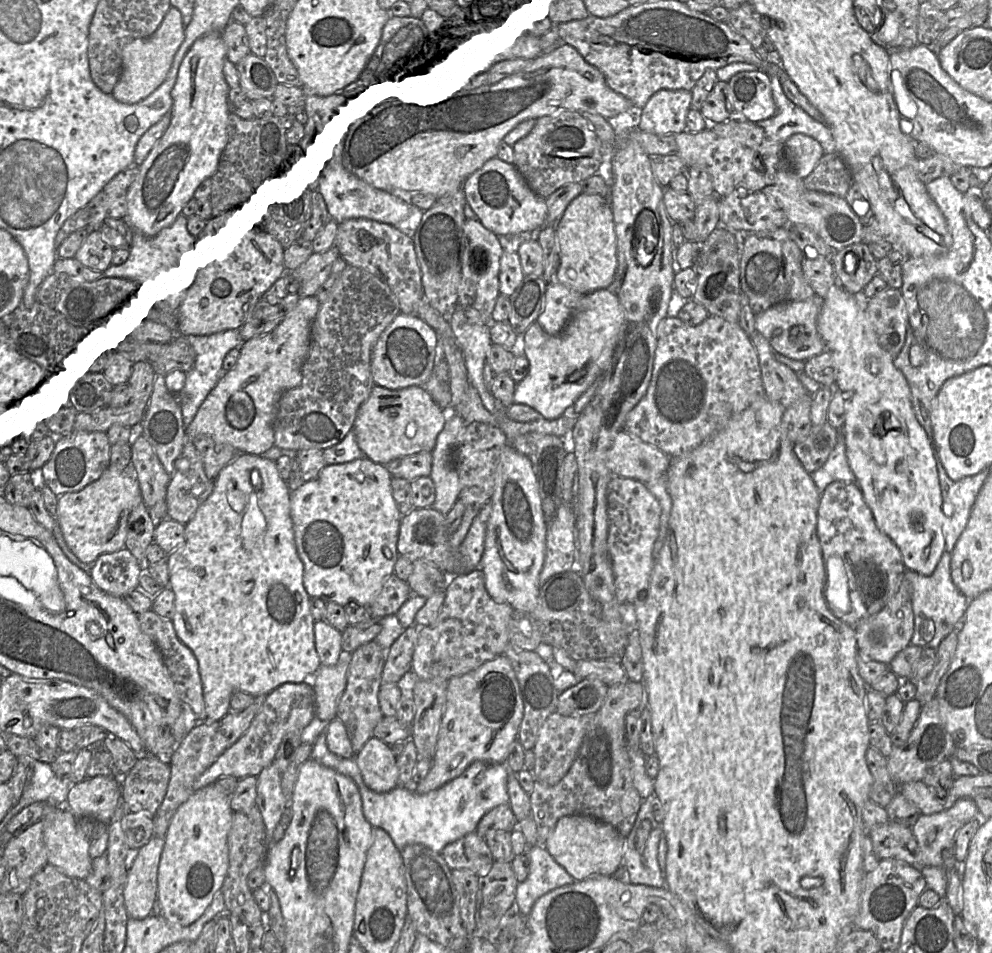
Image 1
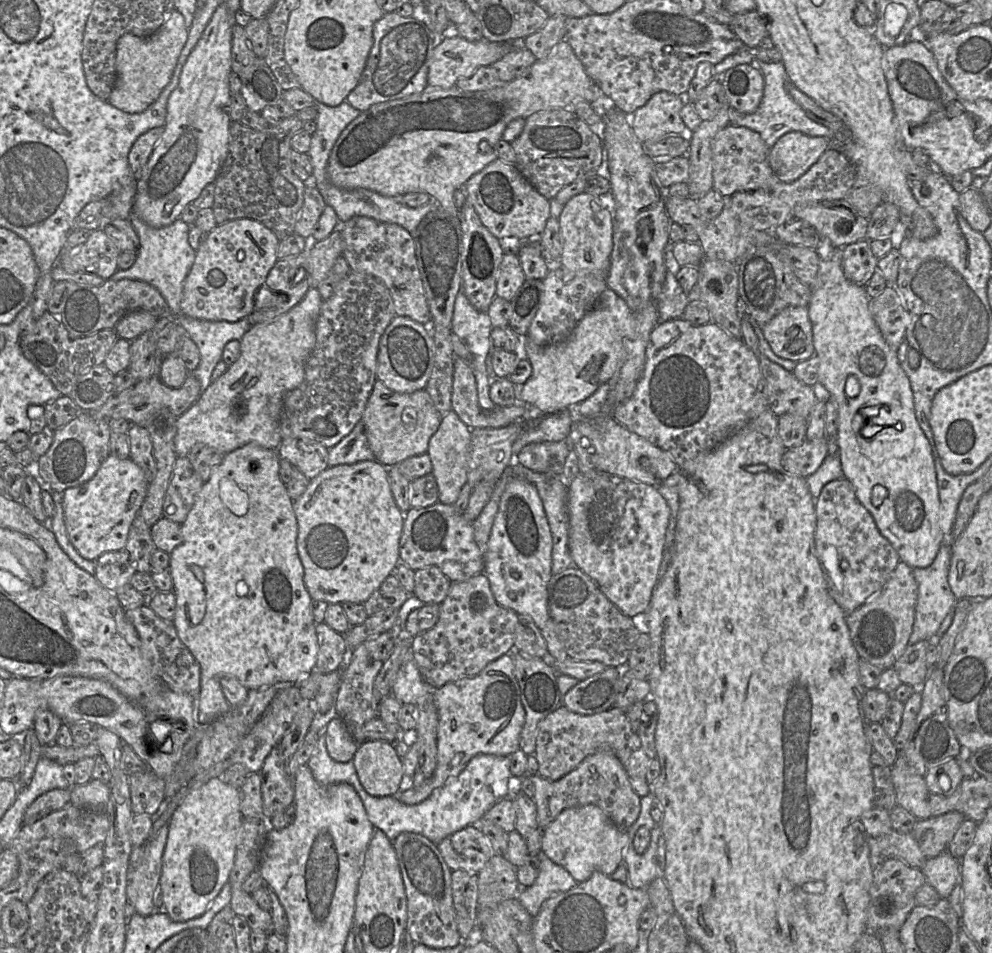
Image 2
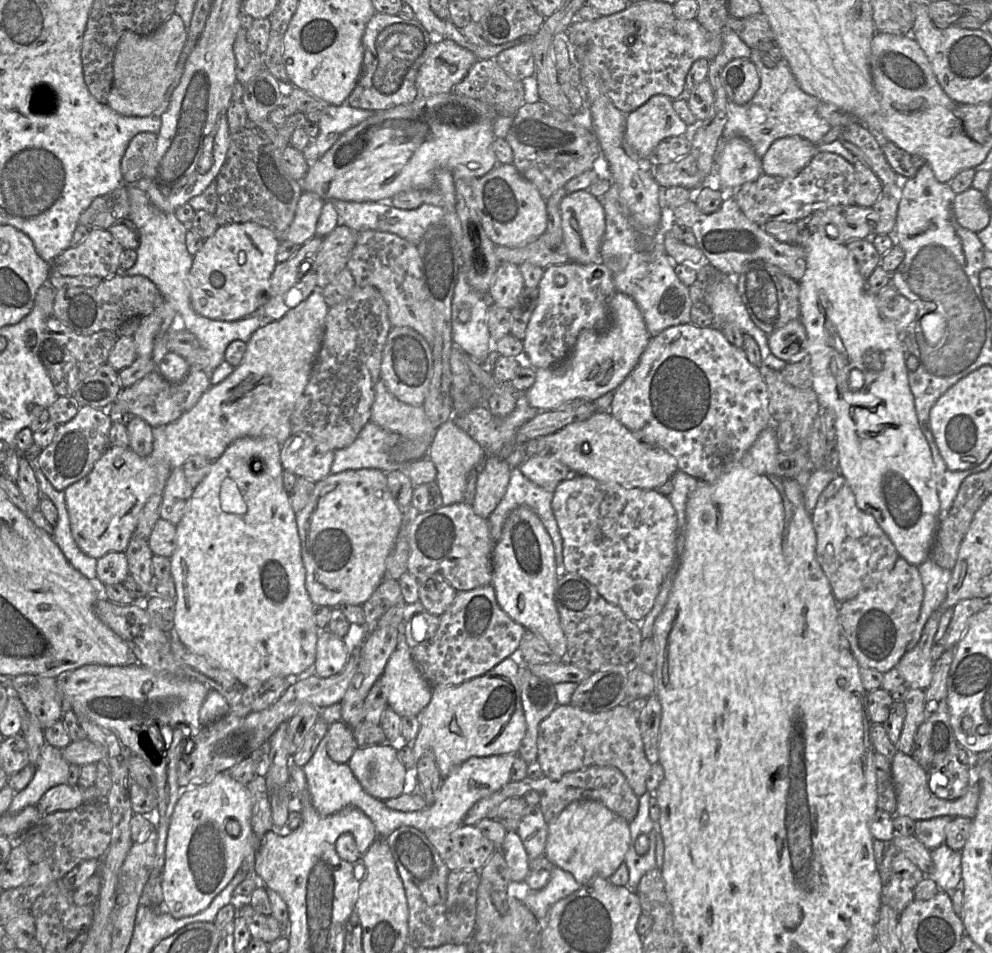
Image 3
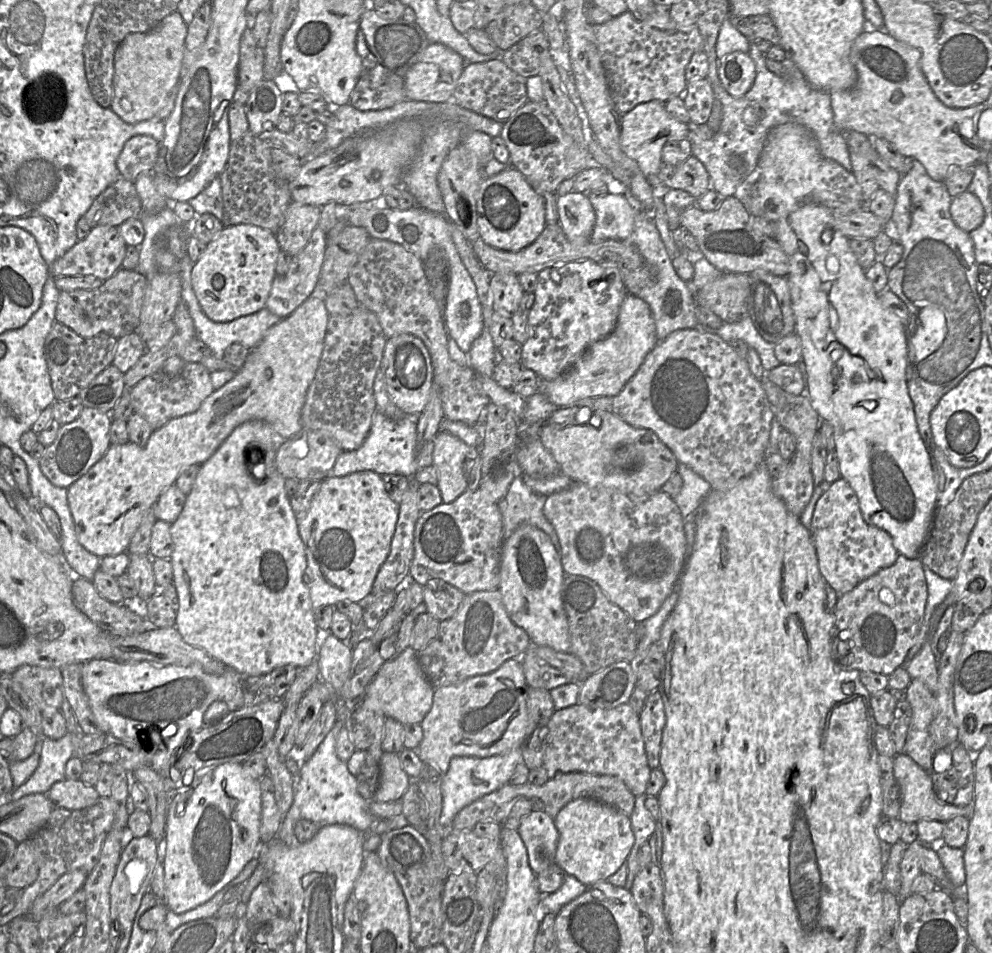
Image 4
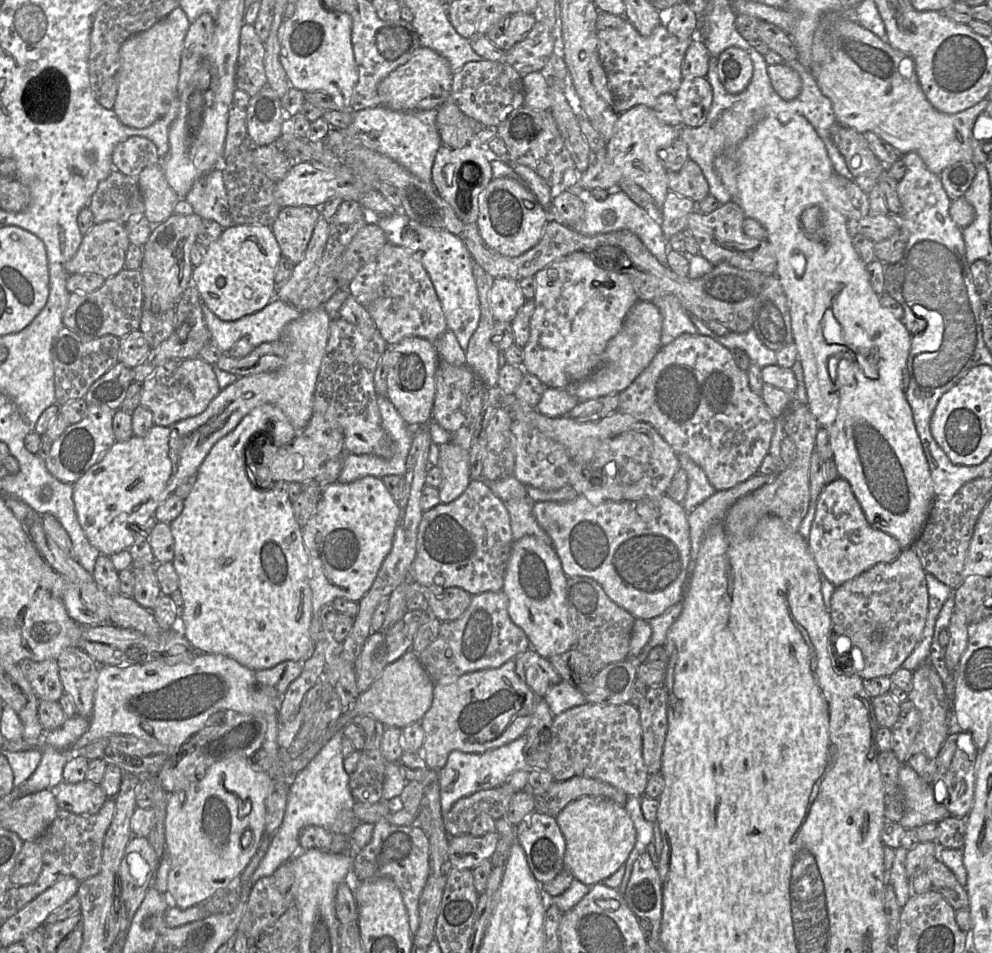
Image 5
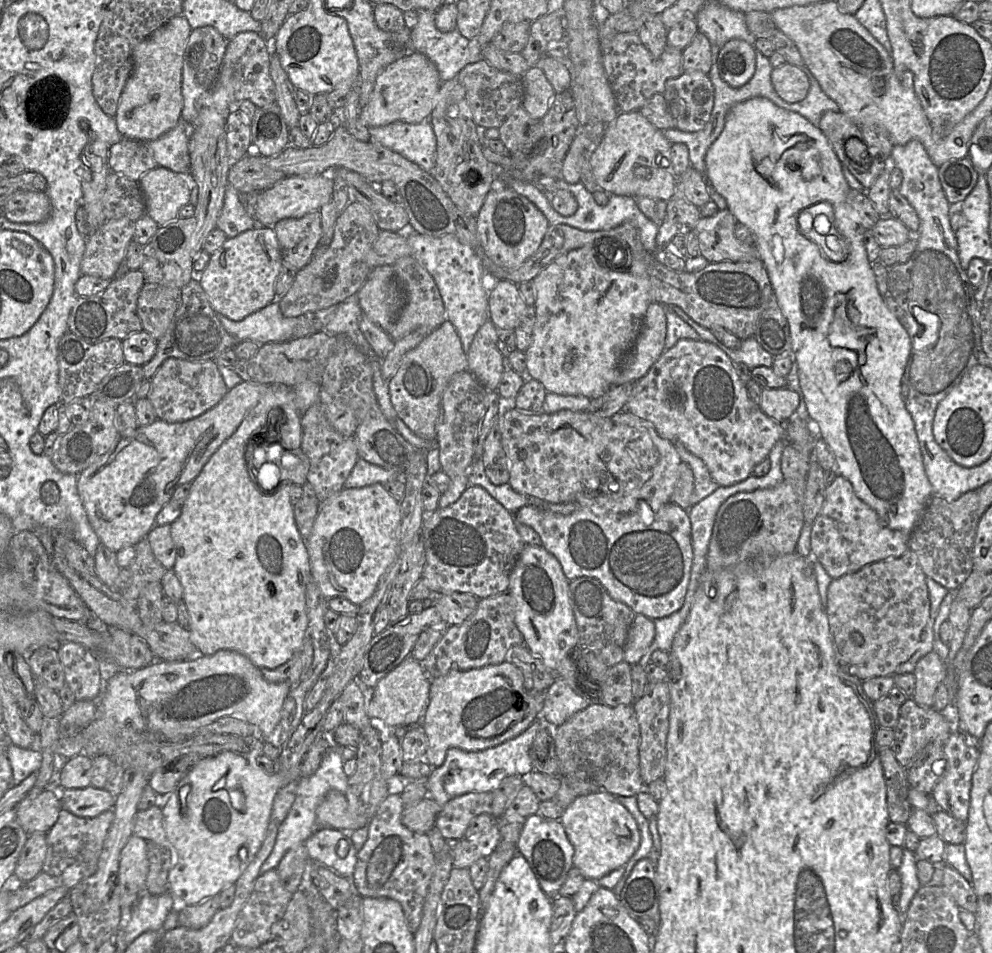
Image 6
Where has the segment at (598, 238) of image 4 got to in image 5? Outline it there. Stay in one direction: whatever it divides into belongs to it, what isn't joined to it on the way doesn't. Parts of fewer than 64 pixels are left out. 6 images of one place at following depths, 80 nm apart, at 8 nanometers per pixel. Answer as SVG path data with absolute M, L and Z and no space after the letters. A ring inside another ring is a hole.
M575 185L568 189L577 195L584 203L585 213L581 220L575 224L568 225L575 231L583 235L596 235L609 233L618 230L630 230L635 233L644 246L656 257L662 264L667 266L667 253L669 251L667 238L664 236L660 222L652 211L638 206L624 191L615 194L609 194L603 201L598 201L592 195L591 190ZM667 294L652 301L663 316L661 345L665 346L684 333L698 334L699 331L691 321L690 314L681 305L678 298Z

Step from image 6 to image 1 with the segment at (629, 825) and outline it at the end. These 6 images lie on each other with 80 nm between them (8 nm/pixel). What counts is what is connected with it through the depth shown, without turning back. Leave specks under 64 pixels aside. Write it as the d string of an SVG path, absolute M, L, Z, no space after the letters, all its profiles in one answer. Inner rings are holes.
M577 814L561 817L544 847L575 881L581 881L597 874L612 876L623 863L625 839L610 824L589 815Z

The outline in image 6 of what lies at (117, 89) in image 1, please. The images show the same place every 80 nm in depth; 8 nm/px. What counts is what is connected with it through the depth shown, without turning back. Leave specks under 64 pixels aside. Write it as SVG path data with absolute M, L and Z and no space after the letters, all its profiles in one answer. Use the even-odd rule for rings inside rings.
M181 13L169 19L133 49L133 70L114 115L117 129L124 138L152 141L177 125L183 109L183 55L191 31L187 18Z

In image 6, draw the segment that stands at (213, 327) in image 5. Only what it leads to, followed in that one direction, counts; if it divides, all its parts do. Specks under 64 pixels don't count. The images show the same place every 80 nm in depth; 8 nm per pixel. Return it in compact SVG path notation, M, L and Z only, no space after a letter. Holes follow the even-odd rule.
M272 301L240 321L220 314L216 317L238 342L252 341L259 345L302 338L321 331L321 321L313 314L287 318L282 314L278 301Z

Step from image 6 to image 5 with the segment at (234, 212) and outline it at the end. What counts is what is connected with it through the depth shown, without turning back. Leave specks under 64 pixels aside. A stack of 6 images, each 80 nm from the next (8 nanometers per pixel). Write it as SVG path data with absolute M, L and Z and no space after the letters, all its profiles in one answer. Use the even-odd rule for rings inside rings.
M220 168L195 181L185 199L203 220L213 220L223 228L233 226L227 192Z

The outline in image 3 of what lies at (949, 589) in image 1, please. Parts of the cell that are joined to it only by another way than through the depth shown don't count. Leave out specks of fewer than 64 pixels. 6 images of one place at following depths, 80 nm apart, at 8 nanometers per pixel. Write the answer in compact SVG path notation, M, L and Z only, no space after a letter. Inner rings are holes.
M927 559L917 567L924 587L924 598L912 639L907 645L907 651L912 650L917 645L930 615L946 599L948 582L951 579L951 571L941 568L931 559Z

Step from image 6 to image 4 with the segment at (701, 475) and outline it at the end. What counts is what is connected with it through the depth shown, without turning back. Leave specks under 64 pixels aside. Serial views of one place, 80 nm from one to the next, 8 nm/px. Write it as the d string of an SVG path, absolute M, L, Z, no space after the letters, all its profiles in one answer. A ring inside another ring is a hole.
M679 463L677 471L683 479L683 486L680 493L674 497L674 501L686 522L689 515L697 513L712 487L704 478L685 464Z

